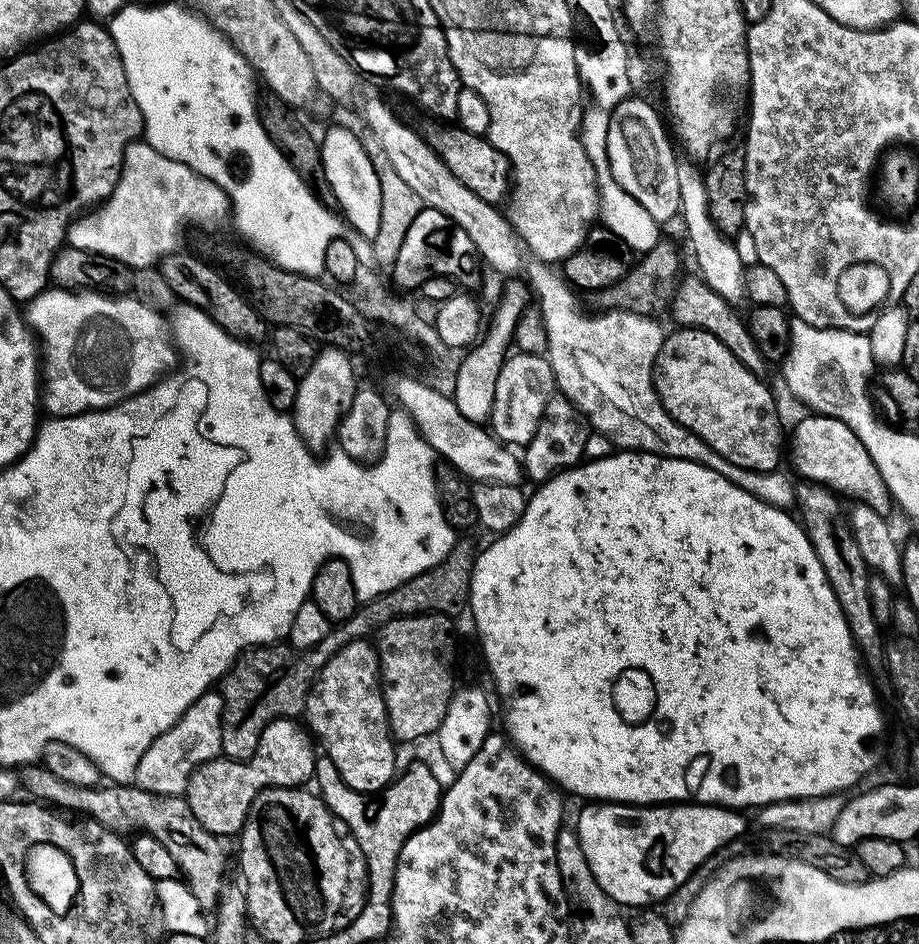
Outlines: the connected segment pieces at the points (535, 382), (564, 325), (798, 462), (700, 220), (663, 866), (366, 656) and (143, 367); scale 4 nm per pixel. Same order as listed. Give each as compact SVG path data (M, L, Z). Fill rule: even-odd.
M520 352L509 355L501 366L494 391L490 431L505 446L525 446L534 438L547 400L554 396L554 383L547 355Z
M529 259L525 266L526 283L531 295L540 299L538 311L544 321L546 334L552 332L552 344L560 344L560 352L564 348L572 348L576 352L576 360L580 360L580 368L584 368L584 376L604 392L604 396L612 396L620 408L628 408L628 412L636 412L664 444L656 444L660 451L656 454L663 456L665 452L672 452L670 458L675 460L689 460L695 464L706 466L722 478L729 480L734 486L746 490L746 494L754 494L762 502L775 508L791 509L794 504L794 484L790 482L783 470L775 472L759 472L742 466L734 466L726 462L726 458L719 456L716 451L698 434L686 430L662 406L660 395L656 392L654 373L656 359L664 345L665 329L660 329L659 319L622 312L619 310L600 310L591 316L588 312L580 312L580 304L576 301L577 293L573 291L567 280L553 265L543 260Z
M808 414L796 426L790 442L790 456L800 478L809 483L822 484L830 490L842 494L846 492L882 517L889 517L894 510L894 501L881 480L881 476L871 460L860 438L846 423L832 416Z
M677 163L678 190L680 191L679 215L684 216L684 228L688 231L688 244L692 247L692 256L696 259L699 275L705 283L713 288L722 299L729 302L744 300L744 269L746 260L740 257L733 241L720 232L717 225L711 220L708 212L707 192L701 169L692 164Z
M588 802L583 805L585 808L581 810L580 817L574 821L574 827L578 838L582 842L582 854L586 854L586 862L590 862L590 870L594 870L594 878L598 878L598 886L602 886L602 890L606 890L606 894L610 894L610 898L615 900L621 906L627 904L644 904L640 906L652 906L655 902L663 902L668 895L674 890L678 890L678 886L682 886L682 882L686 882L686 878L690 878L698 871L701 866L707 862L711 856L719 853L717 844L723 844L724 840L728 840L729 836L735 836L741 823L745 817L741 815L735 808L722 808L719 804L697 804L695 802L673 802L663 806L637 806L635 804L614 804L611 802Z
M367 639L354 640L338 650L318 672L308 692L308 700L305 702L302 715L304 720L308 719L307 727L311 735L334 762L346 786L365 794L383 792L392 783L398 772L398 764L376 764L376 692L381 687L380 655Z
M49 286L39 292L33 300L27 301L26 319L38 341L39 351L42 353L42 408L48 411L49 417L77 416L80 412L90 412L97 408L110 408L114 404L121 404L131 396L144 392L151 384L168 375L178 364L176 345L173 344L169 325L161 313L142 306L131 294L105 294L100 290L77 290L74 288L58 288Z

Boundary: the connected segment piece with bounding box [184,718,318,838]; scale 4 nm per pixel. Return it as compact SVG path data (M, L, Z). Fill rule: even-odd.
M277 718L267 723L260 736L259 744L256 748L256 753L251 755L249 759L240 763L234 759L235 757L219 756L214 759L207 760L195 768L194 774L190 776L190 781L187 782L187 790L185 799L190 806L190 810L199 820L200 824L219 838L227 838L232 834L237 835L244 827L244 823L248 818L250 806L253 804L254 798L262 789L266 788L299 788L307 785L315 777L316 758L318 755L315 743L311 735L301 726L297 725L295 719Z

